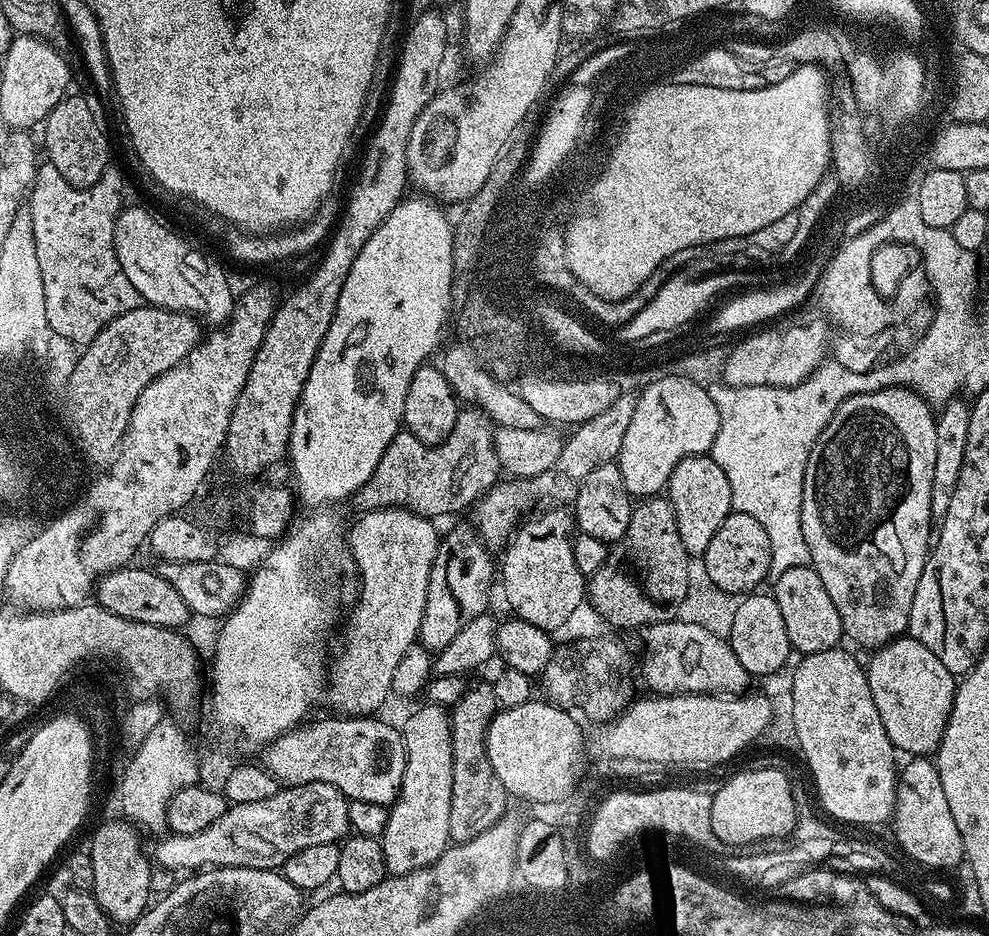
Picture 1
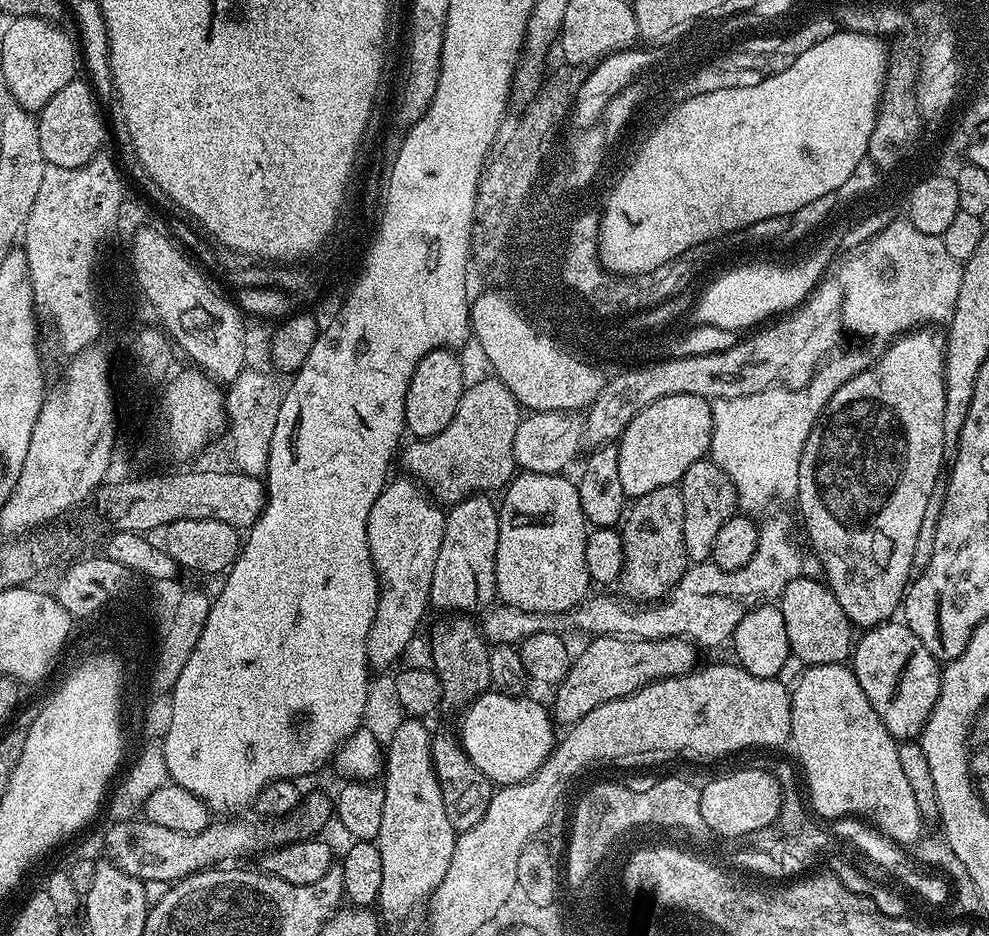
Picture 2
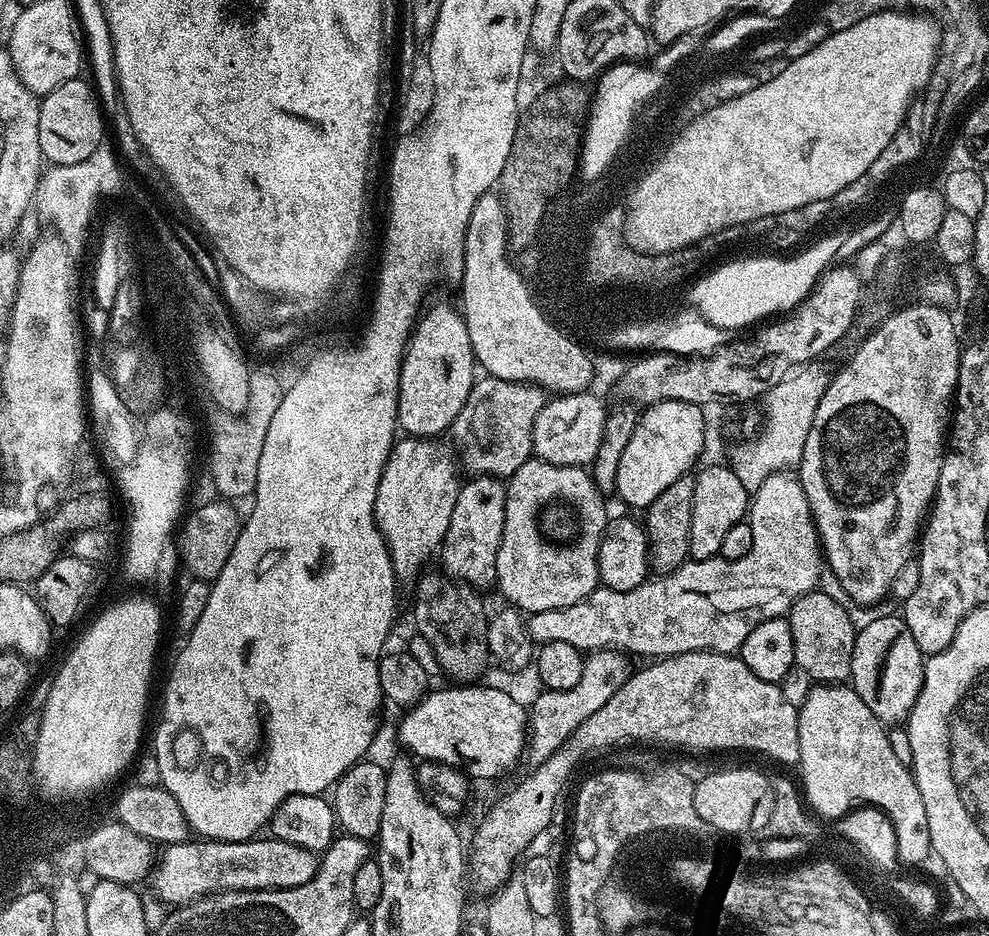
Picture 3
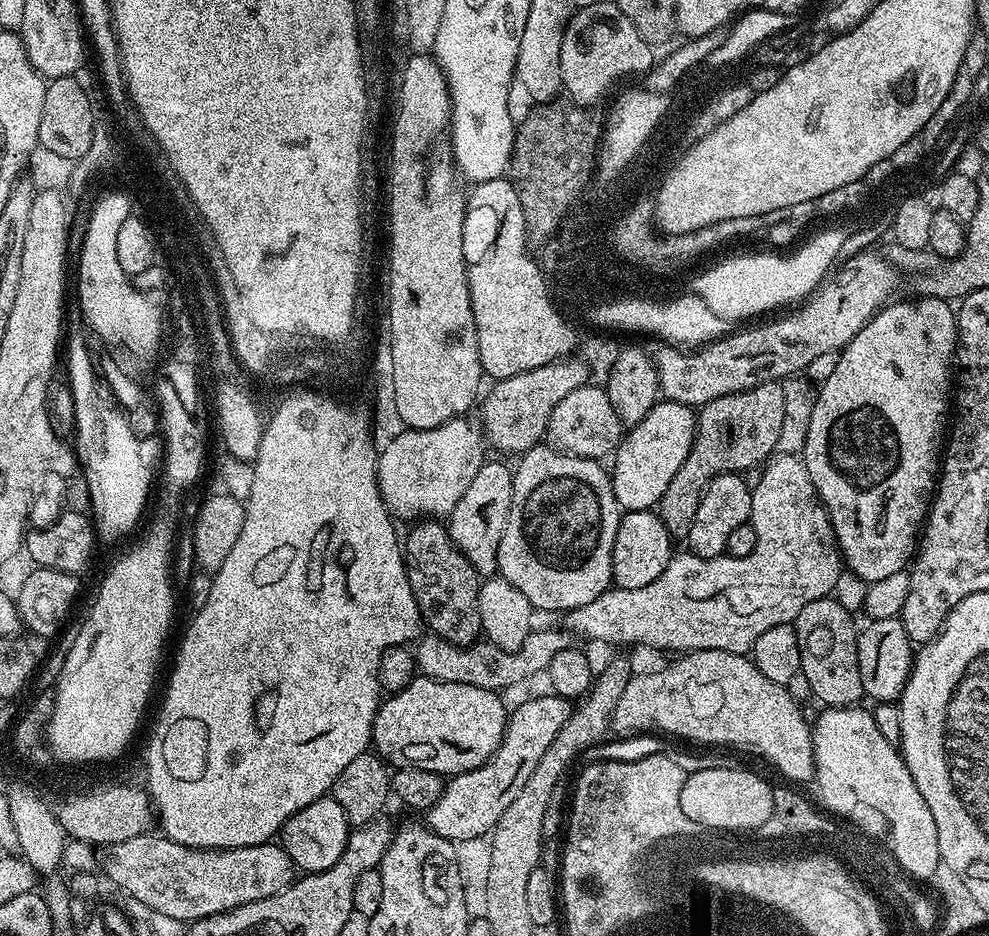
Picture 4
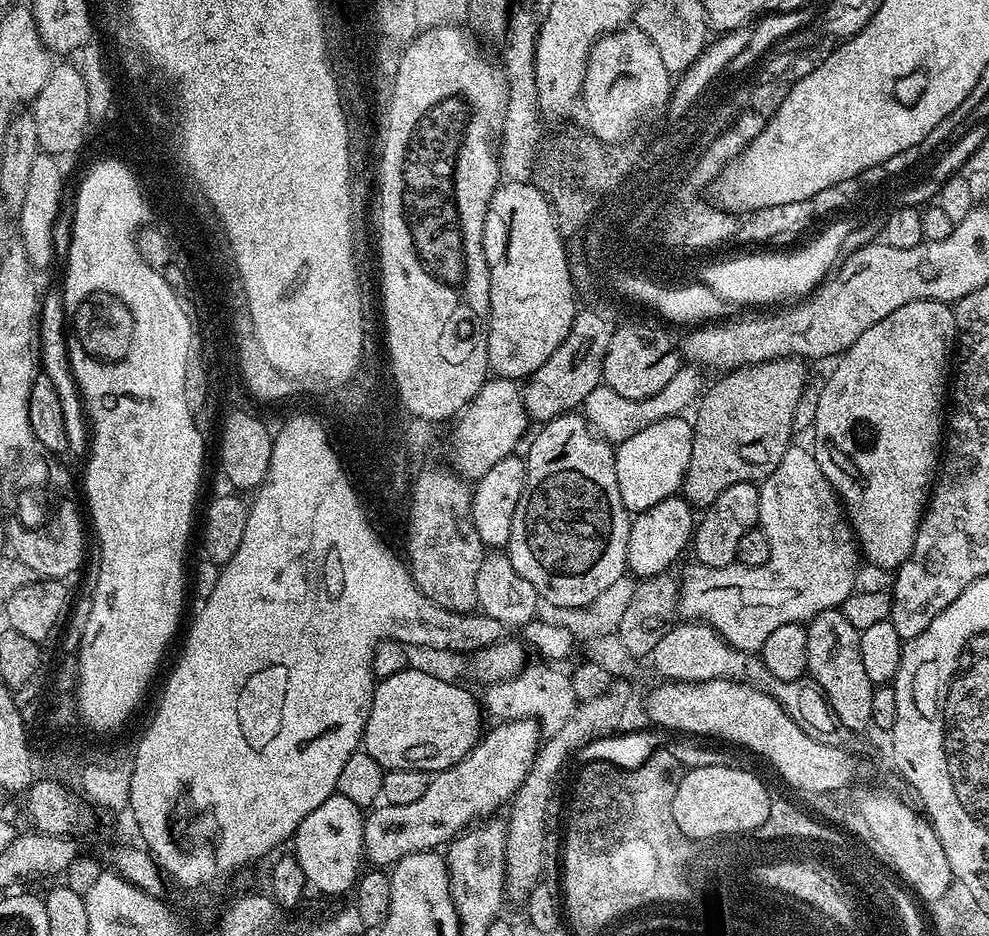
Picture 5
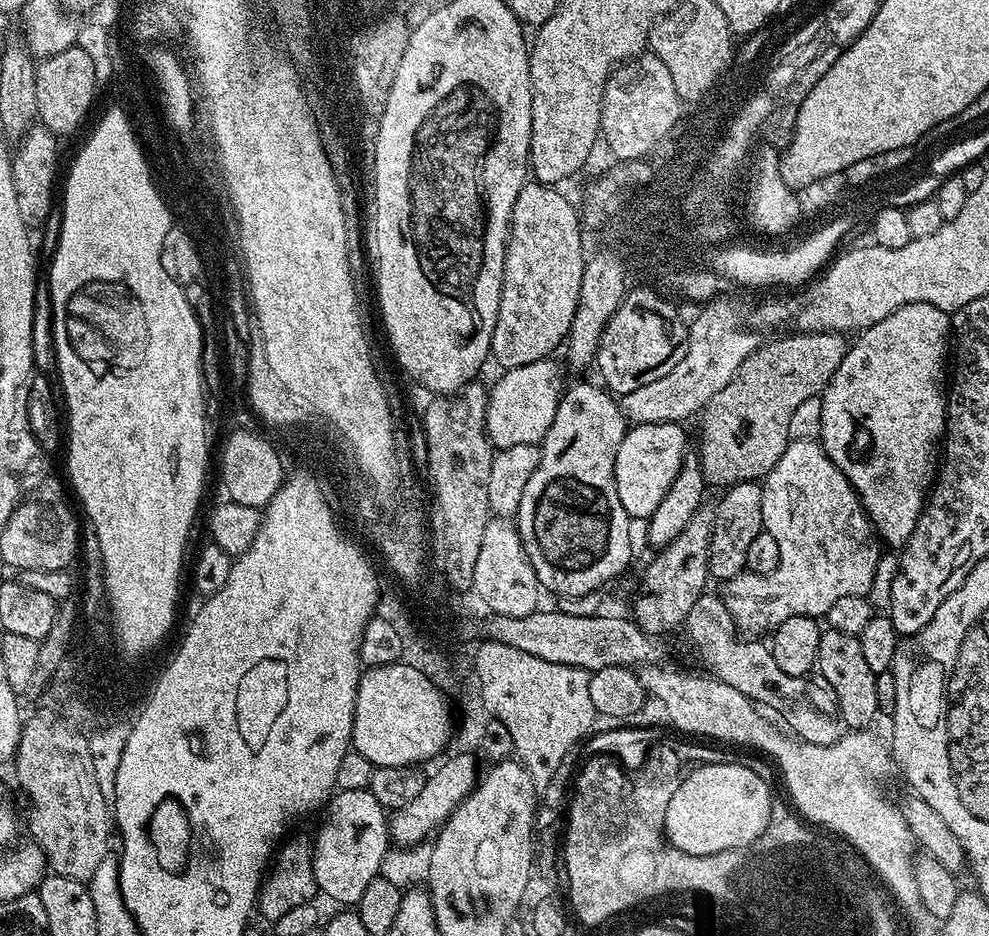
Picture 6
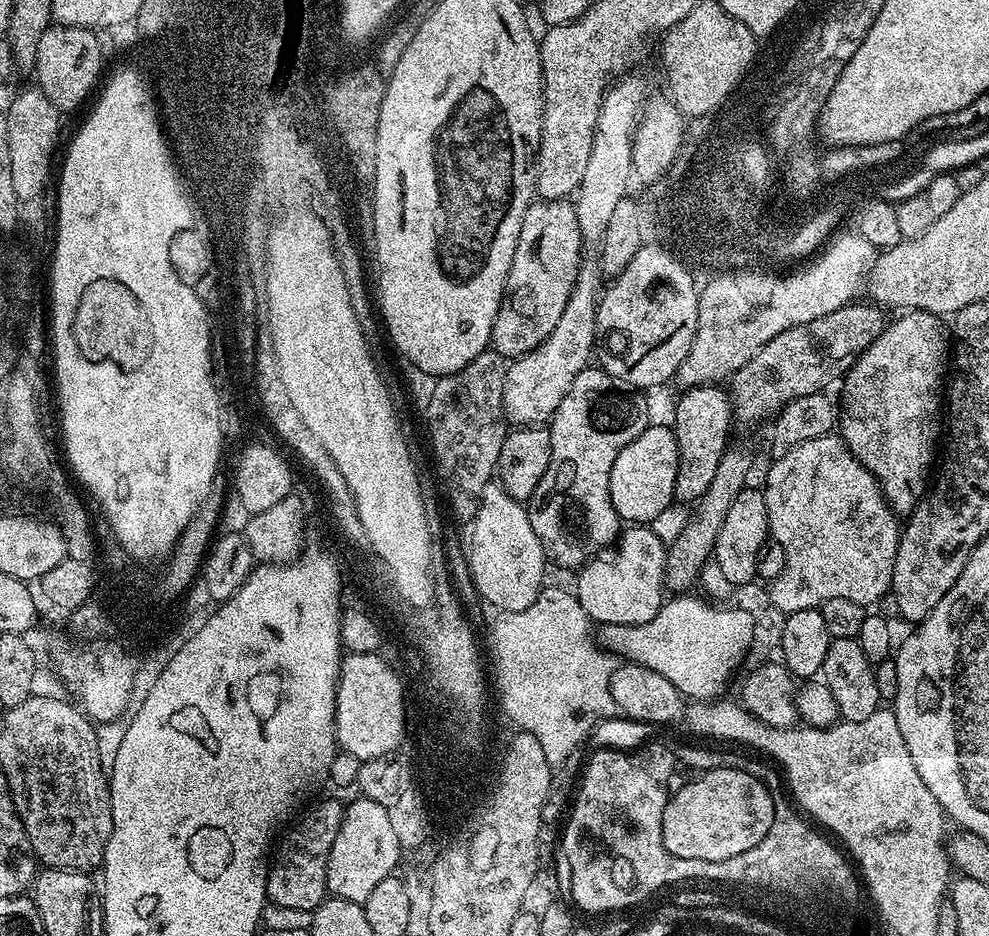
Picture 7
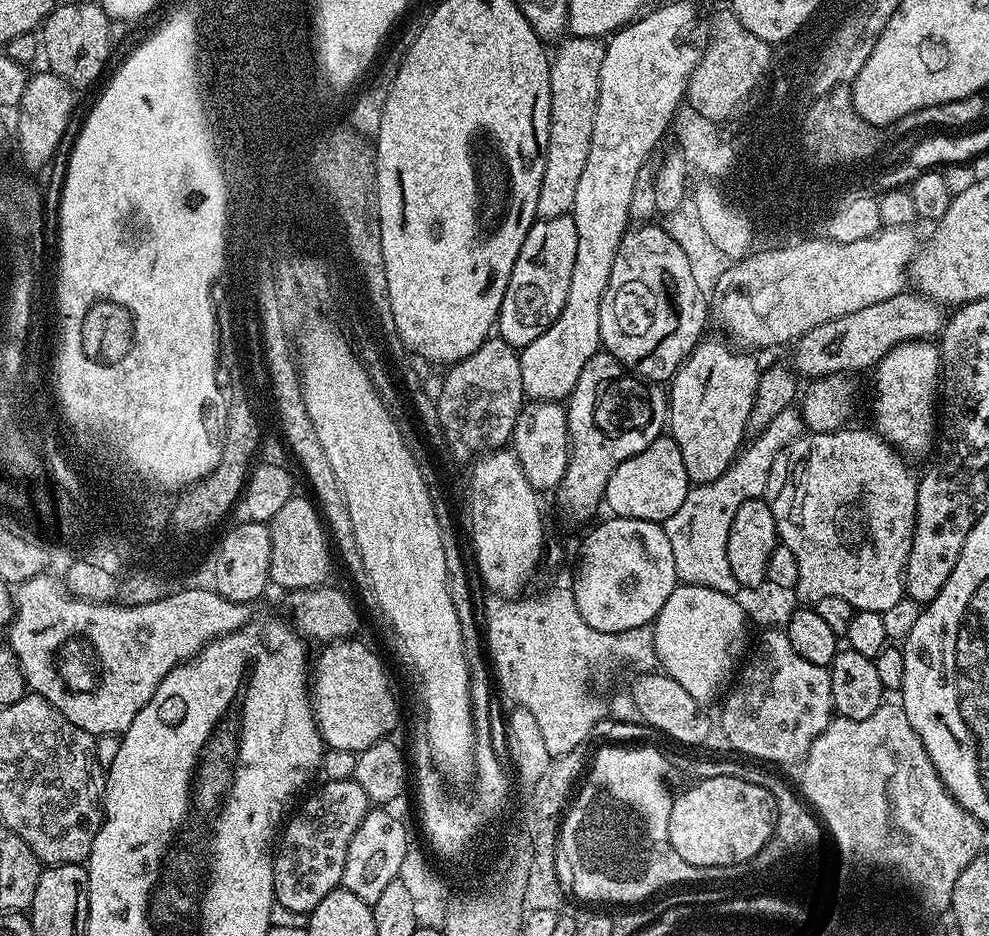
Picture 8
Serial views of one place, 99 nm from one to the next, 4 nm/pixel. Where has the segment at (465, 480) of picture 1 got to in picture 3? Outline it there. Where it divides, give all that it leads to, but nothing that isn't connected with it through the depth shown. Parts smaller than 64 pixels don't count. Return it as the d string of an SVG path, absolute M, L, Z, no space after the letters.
M489 375L477 379L470 390L470 398L466 398L466 406L462 406L450 429L451 443L458 449L463 471L472 476L511 478L518 466L533 459L534 420L545 402L545 389L536 384Z

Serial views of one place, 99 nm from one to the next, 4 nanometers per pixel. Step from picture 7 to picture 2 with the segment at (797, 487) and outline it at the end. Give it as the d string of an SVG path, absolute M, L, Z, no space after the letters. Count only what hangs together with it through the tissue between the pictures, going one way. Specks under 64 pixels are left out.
M776 516L773 520L766 521L765 524L761 523L759 529L758 550L746 566L733 572L724 572L717 564L711 562L692 564L685 572L684 577L672 588L672 595L659 602L652 602L647 606L633 606L623 599L620 601L615 600L612 596L594 597L595 595L593 595L591 598L585 599L575 611L559 612L558 614L538 614L537 612L518 610L509 604L500 604L489 607L483 613L483 616L485 615L484 620L482 619L484 639L492 646L497 644L515 645L521 640L530 638L530 634L563 633L564 628L576 627L578 631L588 632L587 634L592 636L622 636L638 640L665 640L678 636L685 640L691 640L701 649L716 648L719 644L727 645L731 641L738 622L742 622L742 618L751 608L756 607L757 604L775 601L786 590L786 586L790 586L790 582L794 582L794 578L801 575L802 552L796 549L796 544L792 541L792 532L788 529L787 522L782 517Z

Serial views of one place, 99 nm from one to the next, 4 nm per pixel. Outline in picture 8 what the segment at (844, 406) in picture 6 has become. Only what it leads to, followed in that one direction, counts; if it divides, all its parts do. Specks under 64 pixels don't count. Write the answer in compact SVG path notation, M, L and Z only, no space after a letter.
M931 339L902 342L880 359L874 369L874 375L876 375L876 401L872 404L872 416L876 419L875 431L901 453L913 452L914 455L920 456L928 447L929 451L938 432L938 393L942 388L939 347Z

